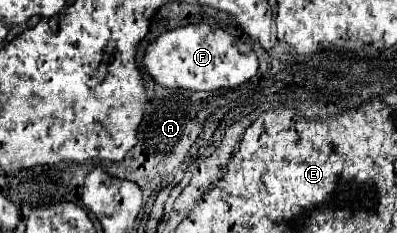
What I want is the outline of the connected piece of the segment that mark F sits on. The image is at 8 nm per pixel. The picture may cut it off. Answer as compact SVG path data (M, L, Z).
M190 24L168 30L152 40L142 58L146 74L164 88L190 88L212 92L220 88L236 88L249 81L258 72L258 56L252 46L238 46L238 38L208 24Z

